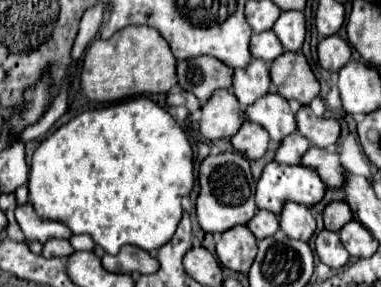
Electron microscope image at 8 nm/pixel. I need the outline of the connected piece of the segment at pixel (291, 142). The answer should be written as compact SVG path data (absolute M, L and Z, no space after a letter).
M292 132L290 136L286 136L286 140L278 142L274 162L278 162L278 164L300 164L300 156L302 156L302 152L308 150L308 146L310 146L310 142L300 132Z

